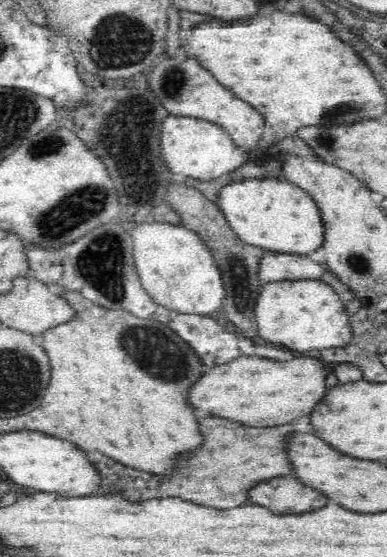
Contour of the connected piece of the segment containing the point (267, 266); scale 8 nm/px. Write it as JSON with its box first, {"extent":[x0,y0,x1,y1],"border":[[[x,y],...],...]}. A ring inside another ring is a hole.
{"extent":[258,249,325,280],"border":[[[263,249],[262,260],[258,267],[260,280],[298,280],[323,278],[325,268],[306,255],[274,253]]]}

